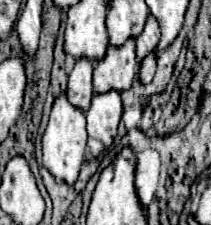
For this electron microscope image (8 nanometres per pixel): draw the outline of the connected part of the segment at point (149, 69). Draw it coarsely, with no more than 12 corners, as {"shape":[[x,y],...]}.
{"shape":[[156,58],[140,64],[140,82],[148,84],[156,72]]}

